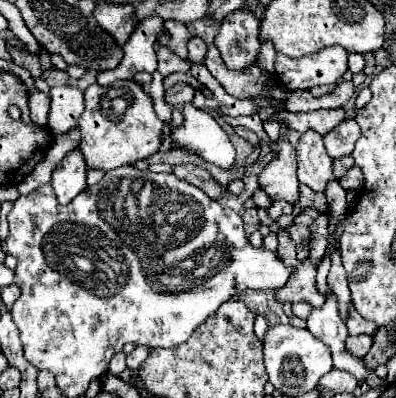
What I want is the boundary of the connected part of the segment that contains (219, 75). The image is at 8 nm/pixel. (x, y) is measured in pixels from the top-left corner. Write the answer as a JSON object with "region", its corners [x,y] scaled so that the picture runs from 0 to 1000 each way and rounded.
{"region":[[[543,113],[525,118],[513,161],[563,211],[563,221],[593,246],[634,246],[634,241],[654,241],[654,236],[669,236],[684,246],[684,236],[674,226],[674,201],[664,196],[659,176],[649,166],[634,166],[614,181],[578,176]]]}

